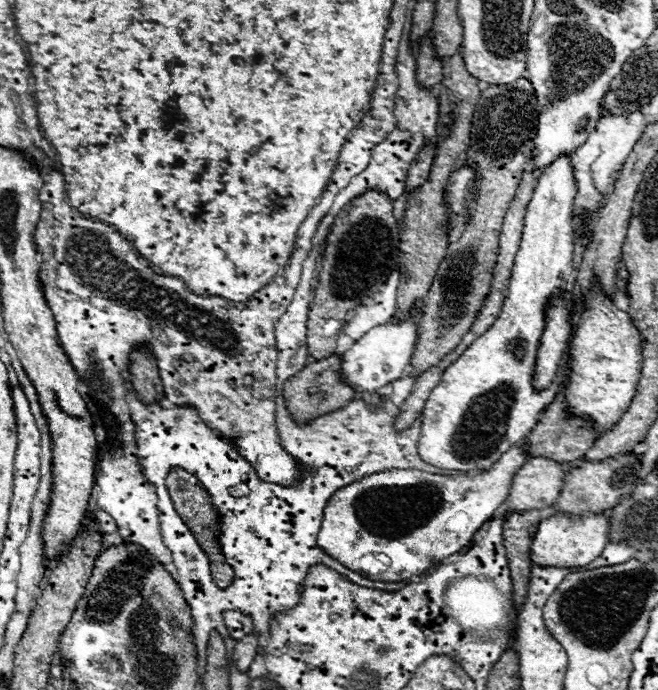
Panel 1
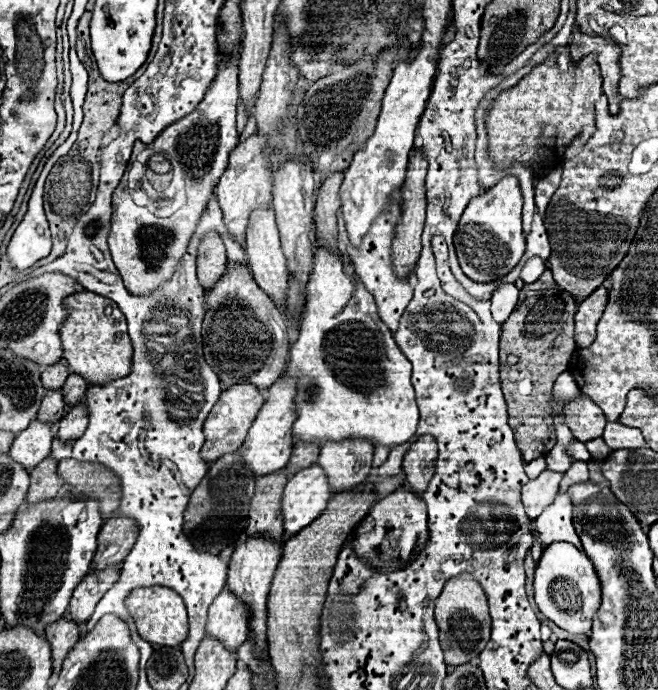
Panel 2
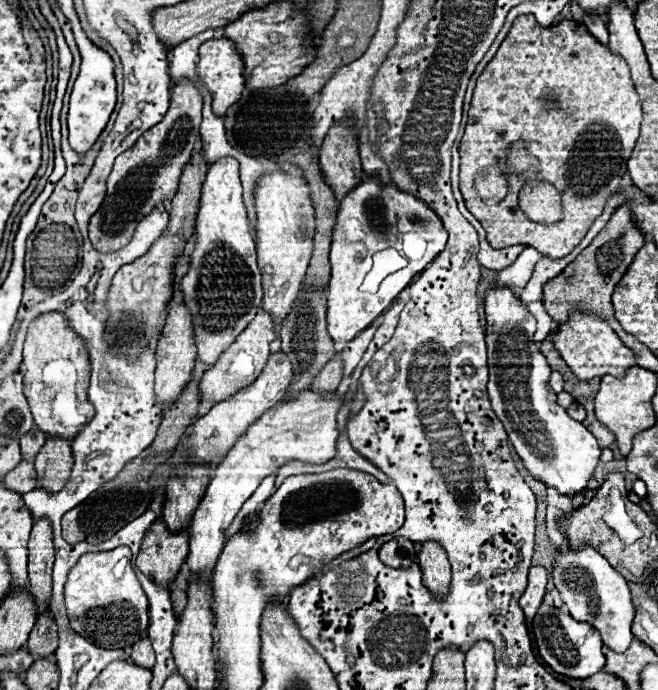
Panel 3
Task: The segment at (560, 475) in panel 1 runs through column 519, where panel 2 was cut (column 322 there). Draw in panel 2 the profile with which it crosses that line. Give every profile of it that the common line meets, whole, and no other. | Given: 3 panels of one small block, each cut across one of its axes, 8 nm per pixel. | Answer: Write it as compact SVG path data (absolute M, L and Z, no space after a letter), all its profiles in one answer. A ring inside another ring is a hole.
M314 464L294 474L282 492L282 524L286 536L296 536L324 512L332 490L324 470Z

